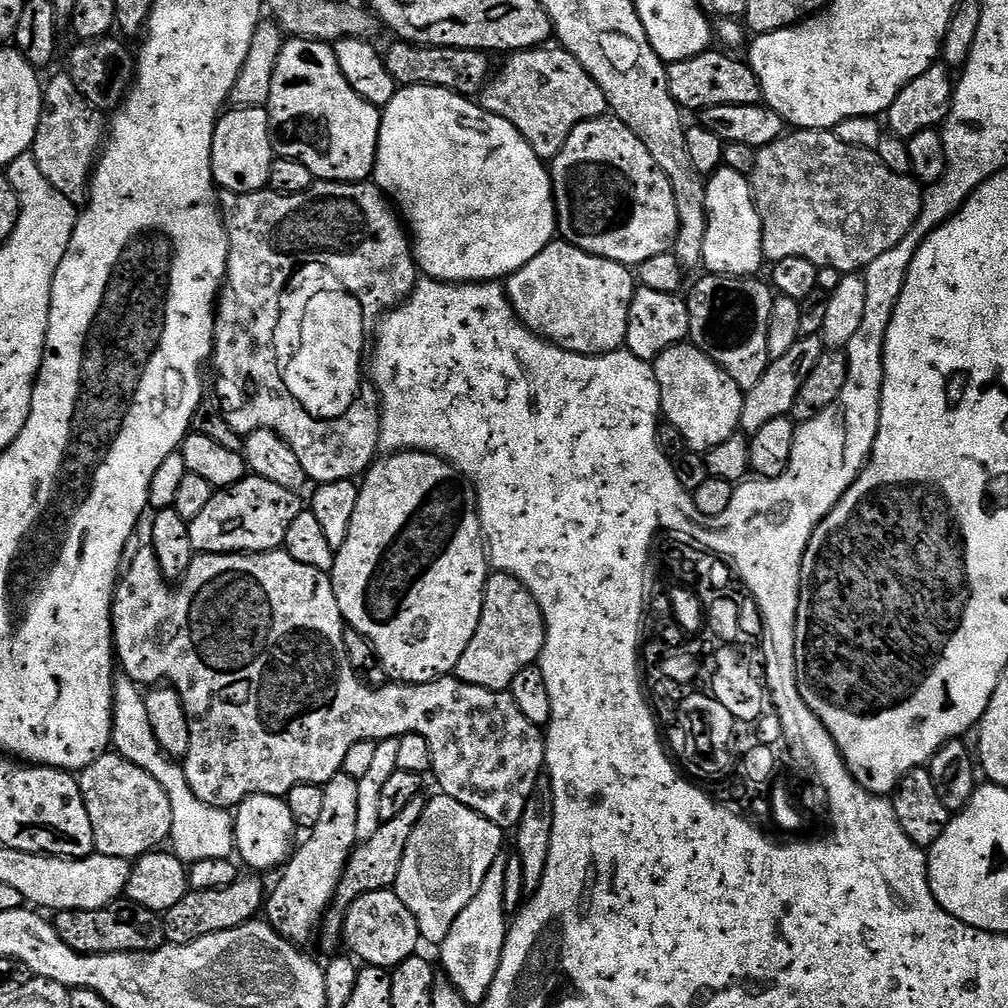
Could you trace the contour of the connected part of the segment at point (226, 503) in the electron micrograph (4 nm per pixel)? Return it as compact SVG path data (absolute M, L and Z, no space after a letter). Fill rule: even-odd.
M251 474L234 486L213 491L202 514L188 521L193 553L251 554L283 549L286 530L290 530L290 522L302 511L300 498L300 492L291 492L286 486L277 486Z

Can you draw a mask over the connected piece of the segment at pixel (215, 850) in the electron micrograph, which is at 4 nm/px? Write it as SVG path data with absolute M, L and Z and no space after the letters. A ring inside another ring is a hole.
M120 678L115 681L112 690L112 743L115 755L134 762L134 766L142 766L162 790L166 790L166 798L170 798L170 814L172 815L172 835L170 837L171 851L176 853L179 860L191 866L202 862L206 858L218 858L219 860L229 859L236 847L235 826L233 824L233 813L226 808L215 808L202 798L194 790L190 790L190 782L186 782L186 774L183 767L173 757L167 756L158 746L158 738L154 738L154 730L150 730L150 718L146 715L146 702L144 692L133 680Z

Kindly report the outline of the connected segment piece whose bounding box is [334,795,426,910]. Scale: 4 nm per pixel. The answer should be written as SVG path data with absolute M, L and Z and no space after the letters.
M423 795L416 796L414 802L410 802L402 814L398 814L398 818L383 821L374 838L357 843L336 891L334 904L337 909L346 910L358 898L362 898L362 894L377 892L380 888L391 889L395 885L398 866L402 866L402 854L406 854L406 842L410 842L410 834L414 834L414 826L418 826L418 818L422 818L425 803Z

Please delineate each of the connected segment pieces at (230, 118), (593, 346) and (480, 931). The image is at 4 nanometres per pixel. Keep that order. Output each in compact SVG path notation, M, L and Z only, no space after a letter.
M267 107L241 108L225 111L216 122L212 143L212 178L225 192L263 192L268 188L270 166L274 159L272 150L272 128L268 124Z
M563 238L553 240L538 258L530 258L522 270L506 280L512 309L531 332L567 352L583 356L604 356L624 348L630 302L637 287L629 265L592 256Z
M501 858L490 866L486 879L474 894L470 906L454 918L454 926L450 926L450 934L438 946L440 964L443 975L466 998L469 1006L479 1006L490 986L494 982L494 974L498 974L498 962L502 962L502 950L508 937L510 913L503 906L503 890L505 889L507 859Z

